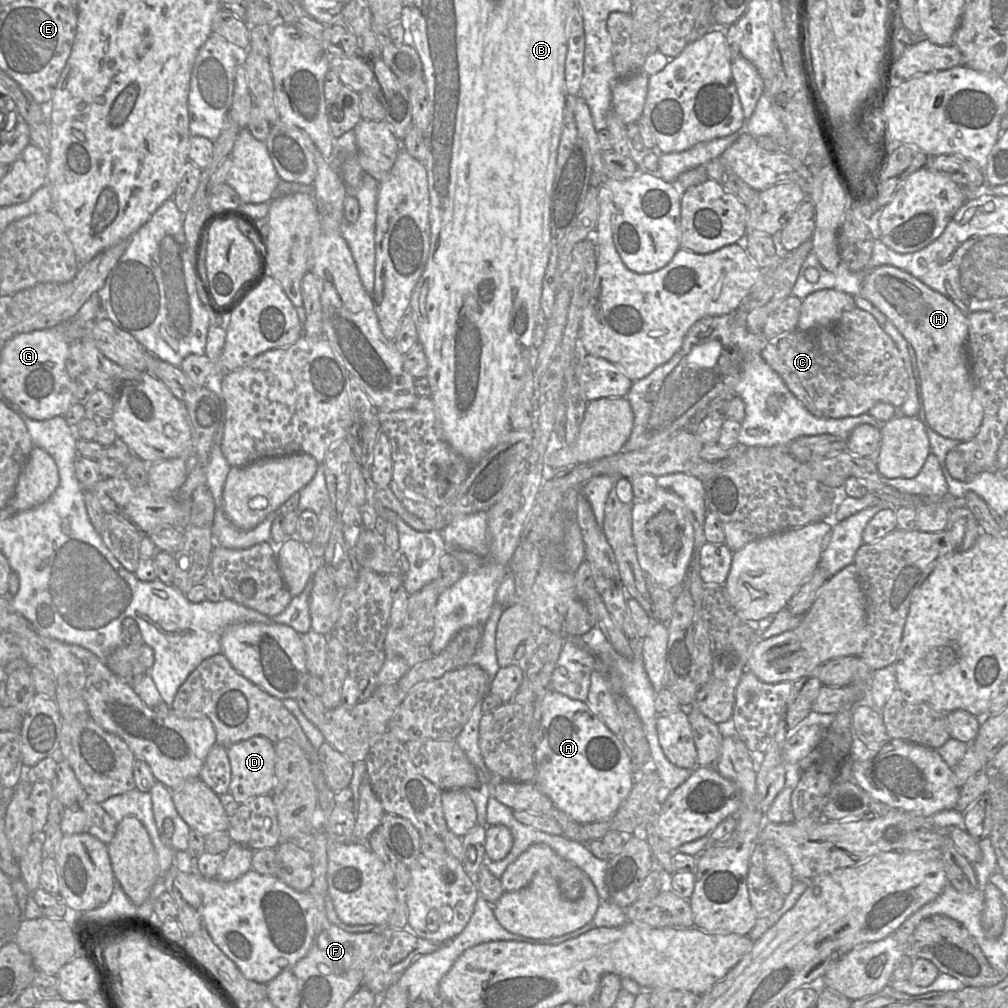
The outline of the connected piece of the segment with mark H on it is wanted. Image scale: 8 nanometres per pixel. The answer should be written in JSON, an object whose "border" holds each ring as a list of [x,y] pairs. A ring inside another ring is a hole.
{"border":[[[882,265],[865,271],[860,296],[868,300],[898,329],[916,353],[921,381],[924,411],[927,423],[939,435],[960,442],[970,440],[978,431],[983,419],[983,406],[971,380],[966,341],[968,337],[967,315],[952,301],[931,289],[910,273],[890,265]]]}

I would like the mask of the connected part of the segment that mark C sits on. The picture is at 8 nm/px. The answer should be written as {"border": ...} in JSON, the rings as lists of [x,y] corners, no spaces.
{"border":[[[857,307],[843,312],[831,328],[815,332],[795,329],[769,340],[761,355],[795,397],[817,417],[858,416],[867,413],[878,402],[890,403],[899,408],[909,389],[909,376],[894,341],[870,313]]]}

